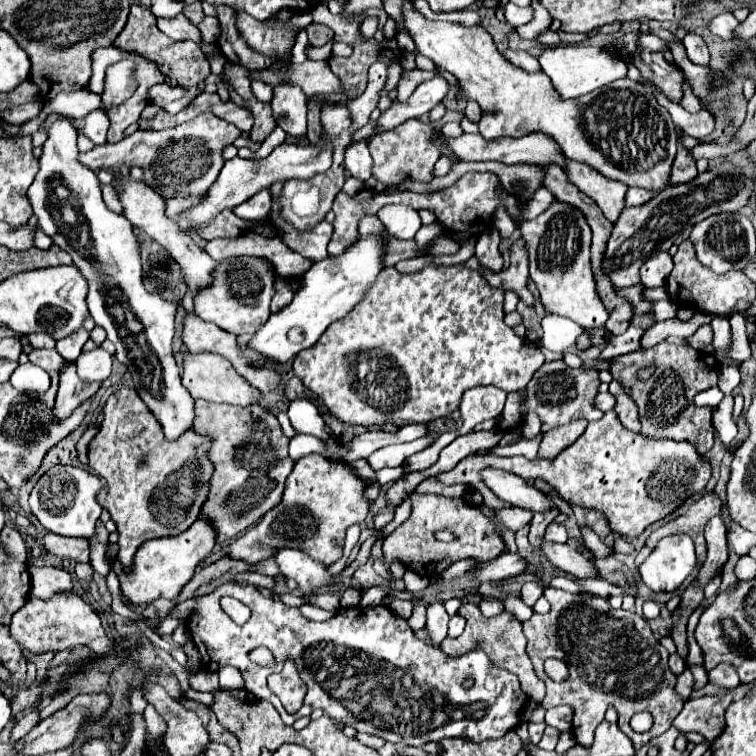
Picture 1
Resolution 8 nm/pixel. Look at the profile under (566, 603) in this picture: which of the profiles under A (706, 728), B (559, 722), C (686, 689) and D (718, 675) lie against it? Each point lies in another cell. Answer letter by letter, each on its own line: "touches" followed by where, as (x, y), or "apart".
A: touches (678, 713)
B: touches (571, 710)
C: touches (676, 692)
D: apart

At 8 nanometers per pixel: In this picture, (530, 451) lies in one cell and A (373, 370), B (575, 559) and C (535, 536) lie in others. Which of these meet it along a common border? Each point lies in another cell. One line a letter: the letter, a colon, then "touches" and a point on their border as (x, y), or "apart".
A: apart
B: apart
C: apart

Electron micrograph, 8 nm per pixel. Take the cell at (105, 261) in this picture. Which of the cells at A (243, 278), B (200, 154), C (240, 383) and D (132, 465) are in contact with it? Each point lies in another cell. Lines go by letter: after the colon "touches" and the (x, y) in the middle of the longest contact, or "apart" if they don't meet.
A: apart
B: touches (85, 165)
C: touches (185, 387)
D: touches (156, 418)

